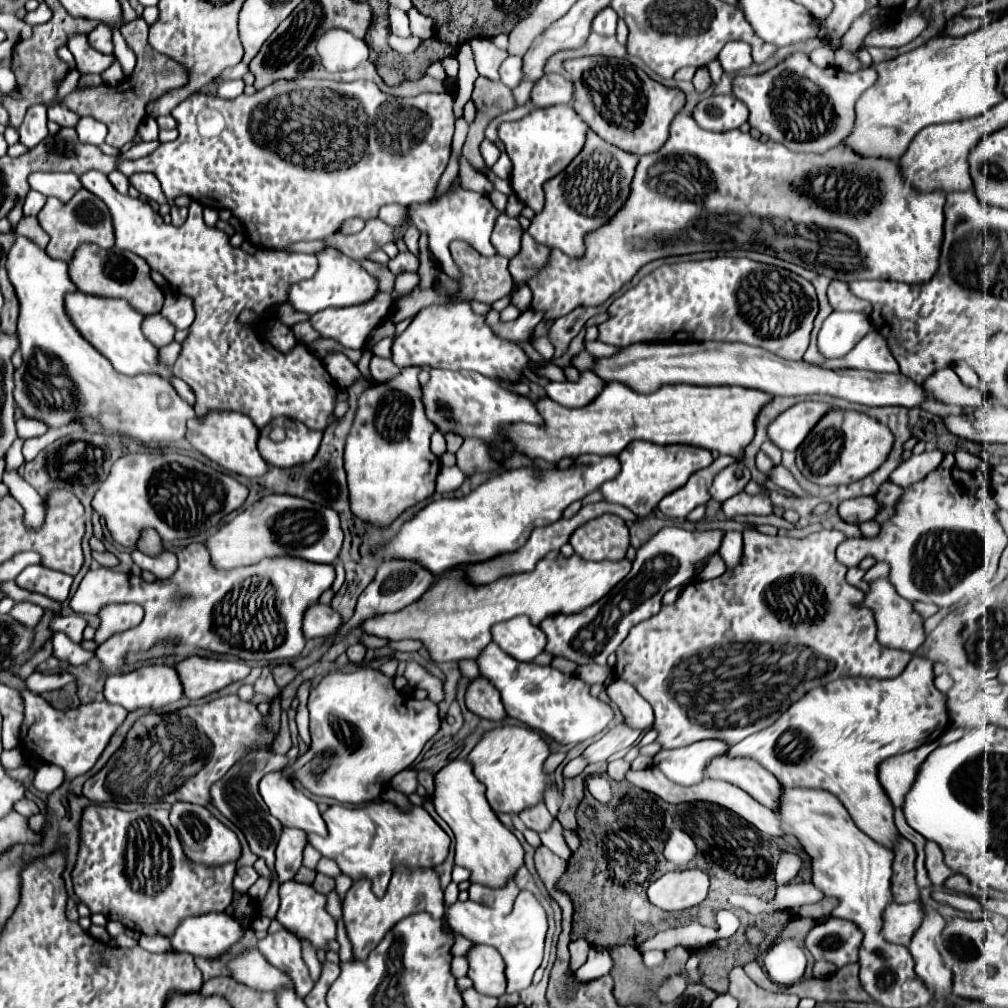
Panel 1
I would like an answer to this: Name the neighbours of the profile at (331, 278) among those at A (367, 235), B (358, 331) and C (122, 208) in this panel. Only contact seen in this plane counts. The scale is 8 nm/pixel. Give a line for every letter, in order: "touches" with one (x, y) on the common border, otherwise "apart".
A: touches (342, 252)
B: touches (346, 306)
C: touches (304, 279)

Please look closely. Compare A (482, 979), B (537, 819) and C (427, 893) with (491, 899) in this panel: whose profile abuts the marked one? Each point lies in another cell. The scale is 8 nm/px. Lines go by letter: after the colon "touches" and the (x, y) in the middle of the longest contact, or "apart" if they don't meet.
A: apart
B: apart
C: apart

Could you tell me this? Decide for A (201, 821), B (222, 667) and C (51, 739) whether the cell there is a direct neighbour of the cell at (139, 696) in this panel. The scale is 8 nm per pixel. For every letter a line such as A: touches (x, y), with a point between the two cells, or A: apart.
A: apart
B: touches (179, 679)
C: touches (112, 703)

